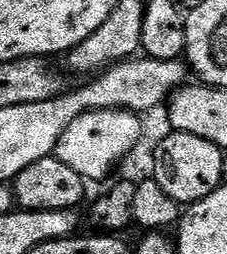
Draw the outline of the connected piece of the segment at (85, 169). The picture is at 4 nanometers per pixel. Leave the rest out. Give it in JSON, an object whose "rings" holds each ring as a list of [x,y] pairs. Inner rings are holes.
{"rings":[[[98,109],[92,113],[81,115],[69,123],[65,135],[61,135],[54,156],[73,167],[88,182],[94,183],[111,173],[111,168],[122,157],[127,157],[135,149],[139,136],[143,133],[143,125],[138,116],[128,113],[126,109]]]}

